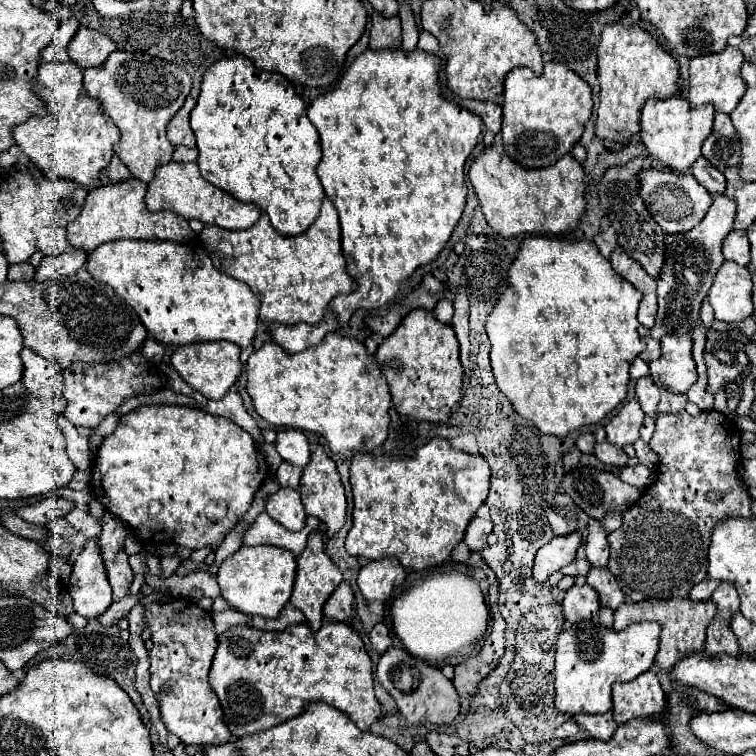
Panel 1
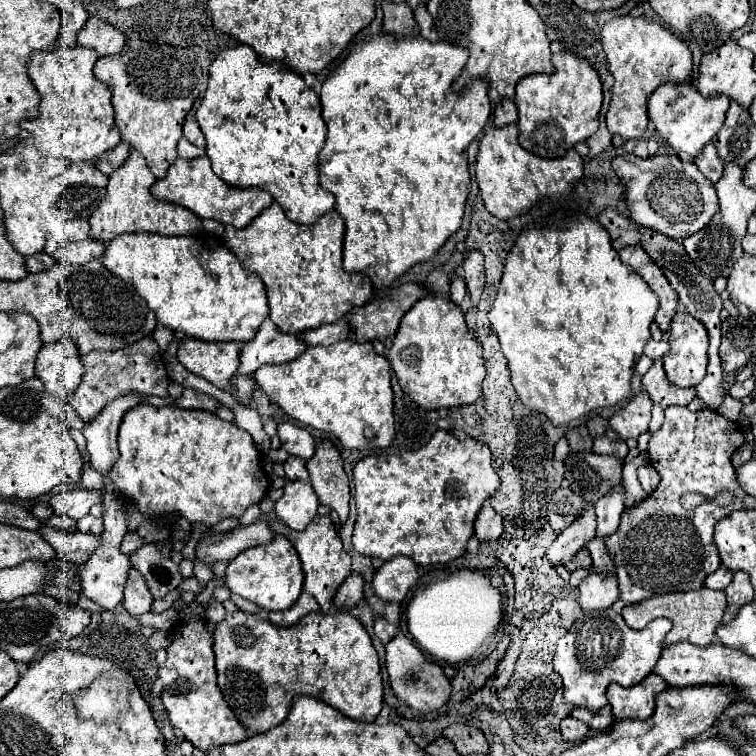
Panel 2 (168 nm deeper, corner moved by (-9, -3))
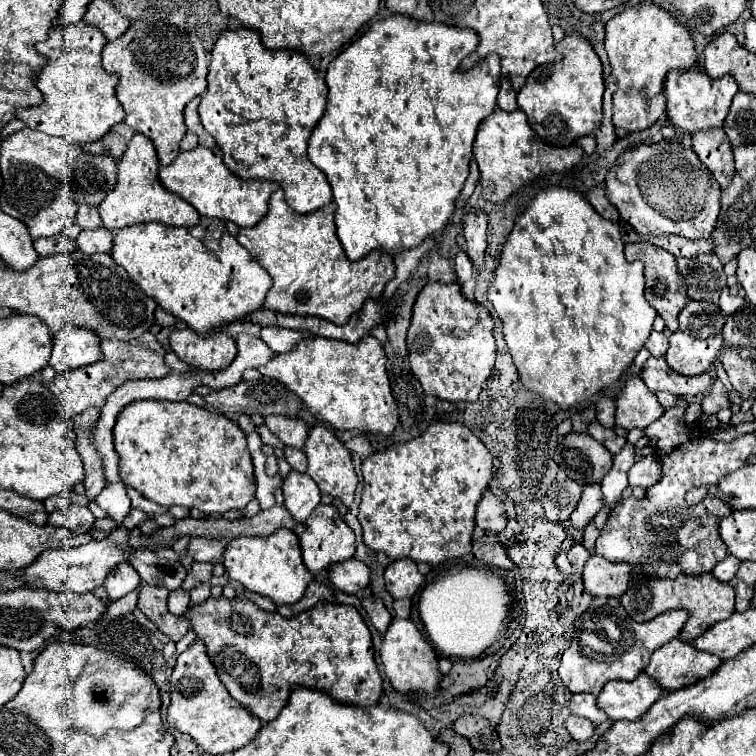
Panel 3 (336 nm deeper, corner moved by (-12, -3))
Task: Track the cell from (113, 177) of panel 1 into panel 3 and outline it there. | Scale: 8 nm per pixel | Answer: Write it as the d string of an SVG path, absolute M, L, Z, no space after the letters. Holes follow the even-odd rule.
M120 123L116 125L116 129L112 129L112 133L104 137L104 141L100 139L96 143L88 143L82 147L82 151L90 155L110 155L114 161L120 161L132 137L134 137L134 129L130 129L126 123Z

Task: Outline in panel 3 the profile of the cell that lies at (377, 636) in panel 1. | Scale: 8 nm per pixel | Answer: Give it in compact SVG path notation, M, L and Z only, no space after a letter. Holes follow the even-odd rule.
M366 597L366 599L362 599L362 607L366 609L370 623L378 629L380 635L384 635L388 629L388 623L392 623L392 617L386 611L384 603L378 597Z

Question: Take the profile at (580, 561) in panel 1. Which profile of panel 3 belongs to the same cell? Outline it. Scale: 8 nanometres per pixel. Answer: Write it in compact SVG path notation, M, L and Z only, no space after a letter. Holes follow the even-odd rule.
M574 543L572 549L568 551L568 561L572 563L574 569L582 569L584 563L588 561L588 557L590 557L590 551L584 549L580 543Z

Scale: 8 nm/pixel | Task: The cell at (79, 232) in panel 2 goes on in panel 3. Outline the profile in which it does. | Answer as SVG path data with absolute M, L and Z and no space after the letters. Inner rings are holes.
M80 205L78 213L76 213L76 225L84 231L84 229L98 229L100 227L100 215L96 207L90 205Z

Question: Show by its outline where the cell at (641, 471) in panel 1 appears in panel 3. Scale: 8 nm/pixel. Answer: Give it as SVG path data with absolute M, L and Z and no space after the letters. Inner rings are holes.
M648 455L648 457L642 457L640 461L636 461L632 465L632 469L628 471L628 477L630 477L630 487L642 487L642 489L648 489L652 487L656 481L660 481L660 465L656 463L656 457Z

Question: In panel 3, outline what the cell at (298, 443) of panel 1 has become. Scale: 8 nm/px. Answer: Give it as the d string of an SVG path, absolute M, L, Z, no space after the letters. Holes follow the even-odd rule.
M268 415L266 427L288 447L304 449L308 439L308 425L302 419L290 419L282 415Z

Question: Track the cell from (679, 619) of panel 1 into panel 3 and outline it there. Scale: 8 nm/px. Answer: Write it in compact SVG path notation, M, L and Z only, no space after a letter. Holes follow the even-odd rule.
M710 573L692 577L678 577L678 579L656 579L656 577L642 577L634 579L628 591L620 597L622 607L628 611L628 615L638 621L652 621L654 617L672 611L672 609L686 609L690 613L686 625L680 631L680 639L686 643L692 643L696 637L700 637L706 629L710 629L714 623L724 621L734 613L734 589L728 583L716 581Z

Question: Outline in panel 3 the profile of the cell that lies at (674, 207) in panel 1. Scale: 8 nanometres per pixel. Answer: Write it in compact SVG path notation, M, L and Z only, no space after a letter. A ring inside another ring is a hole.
M660 141L624 151L606 177L608 199L640 235L680 235L708 239L720 211L720 185L692 149Z

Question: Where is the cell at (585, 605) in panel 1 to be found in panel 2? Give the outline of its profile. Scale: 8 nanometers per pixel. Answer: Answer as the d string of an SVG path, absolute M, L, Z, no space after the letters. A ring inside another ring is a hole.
M591 571L579 583L579 603L583 611L591 609L607 609L619 597L617 575L615 573L597 573Z

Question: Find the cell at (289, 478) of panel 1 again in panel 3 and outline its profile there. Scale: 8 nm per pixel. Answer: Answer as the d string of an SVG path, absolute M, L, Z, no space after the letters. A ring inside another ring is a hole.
M286 447L284 449L284 455L286 455L286 461L290 463L290 467L294 469L294 471L298 471L298 473L306 473L306 455L304 455L304 451L300 451L300 449L294 449L294 447Z

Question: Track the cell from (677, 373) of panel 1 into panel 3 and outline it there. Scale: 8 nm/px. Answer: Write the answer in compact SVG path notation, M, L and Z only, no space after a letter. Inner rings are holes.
M688 301L686 307L680 311L680 327L670 337L670 349L666 353L666 363L680 375L694 377L700 373L706 373L712 361L716 359L720 347L722 347L722 325L724 325L722 311L704 301Z

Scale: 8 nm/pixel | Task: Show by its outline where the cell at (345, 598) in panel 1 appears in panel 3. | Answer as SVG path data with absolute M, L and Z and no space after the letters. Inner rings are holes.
M348 559L344 563L334 565L328 571L328 575L330 575L332 585L338 591L348 593L348 595L358 595L370 583L370 569L358 559Z

